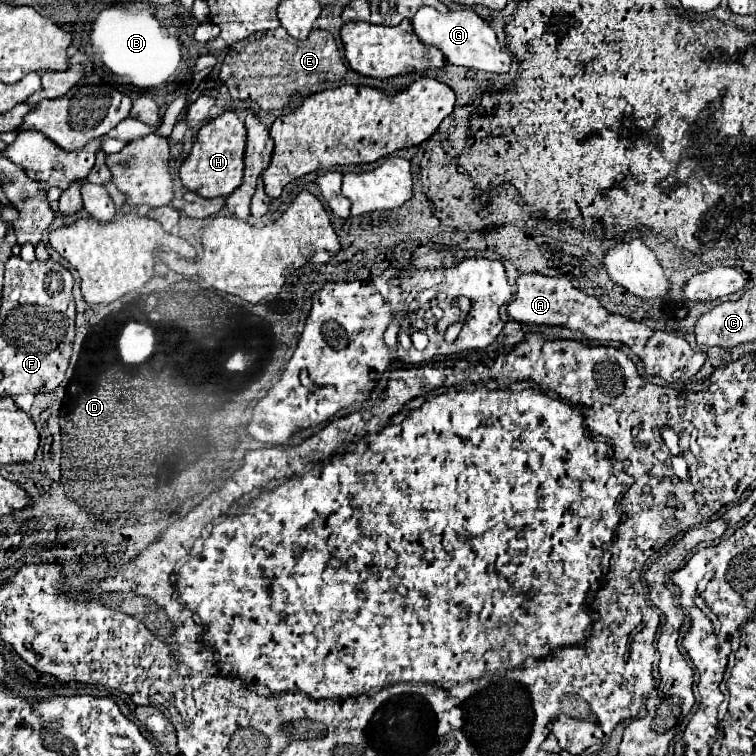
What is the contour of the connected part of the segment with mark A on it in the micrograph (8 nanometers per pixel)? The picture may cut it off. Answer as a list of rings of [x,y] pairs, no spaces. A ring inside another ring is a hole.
[[[523,274],[517,278],[517,294],[507,306],[509,318],[527,324],[527,326],[565,326],[575,332],[581,332],[587,340],[599,342],[621,342],[639,356],[649,376],[659,376],[669,384],[689,382],[703,366],[705,352],[691,350],[691,346],[669,332],[651,330],[641,322],[629,320],[619,314],[609,314],[593,296],[575,290],[573,284],[559,276],[549,278],[543,274]]]

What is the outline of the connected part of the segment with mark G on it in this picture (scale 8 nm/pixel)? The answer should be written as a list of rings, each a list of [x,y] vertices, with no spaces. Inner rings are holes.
[[[423,6],[413,16],[413,28],[417,38],[425,46],[437,46],[443,52],[445,60],[453,66],[463,66],[463,68],[483,70],[493,74],[507,74],[511,70],[511,54],[501,50],[493,28],[481,16],[477,16],[471,8],[437,12],[435,8]]]

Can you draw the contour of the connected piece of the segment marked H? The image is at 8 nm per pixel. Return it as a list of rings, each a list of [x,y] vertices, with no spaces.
[[[229,110],[221,116],[217,116],[215,120],[211,120],[209,124],[205,124],[199,130],[199,136],[193,144],[191,154],[187,156],[187,160],[183,162],[183,166],[179,170],[183,186],[191,192],[201,194],[203,198],[215,198],[215,196],[227,198],[229,194],[233,194],[233,190],[239,188],[243,182],[245,140],[247,140],[247,132],[237,116],[237,112]]]

